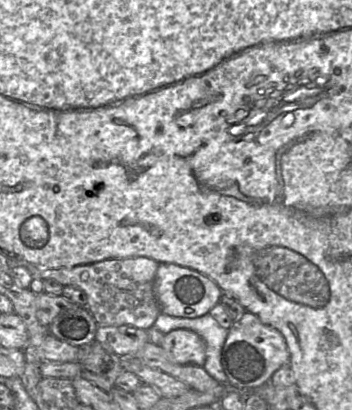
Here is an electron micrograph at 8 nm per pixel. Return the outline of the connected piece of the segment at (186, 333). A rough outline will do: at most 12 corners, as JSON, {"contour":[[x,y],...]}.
{"contour":[[191,330],[164,334],[159,346],[174,363],[203,366],[205,342]]}

